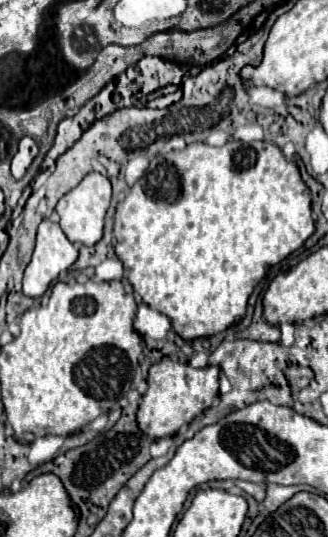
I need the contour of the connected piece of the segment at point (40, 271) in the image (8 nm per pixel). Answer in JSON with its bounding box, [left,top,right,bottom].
[24,218,78,298]

